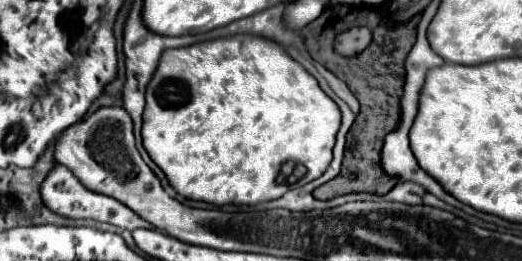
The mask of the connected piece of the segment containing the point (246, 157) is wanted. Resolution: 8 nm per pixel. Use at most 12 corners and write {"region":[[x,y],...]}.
{"region":[[276,42],[166,50],[144,148],[184,198],[276,200],[340,110]]}

